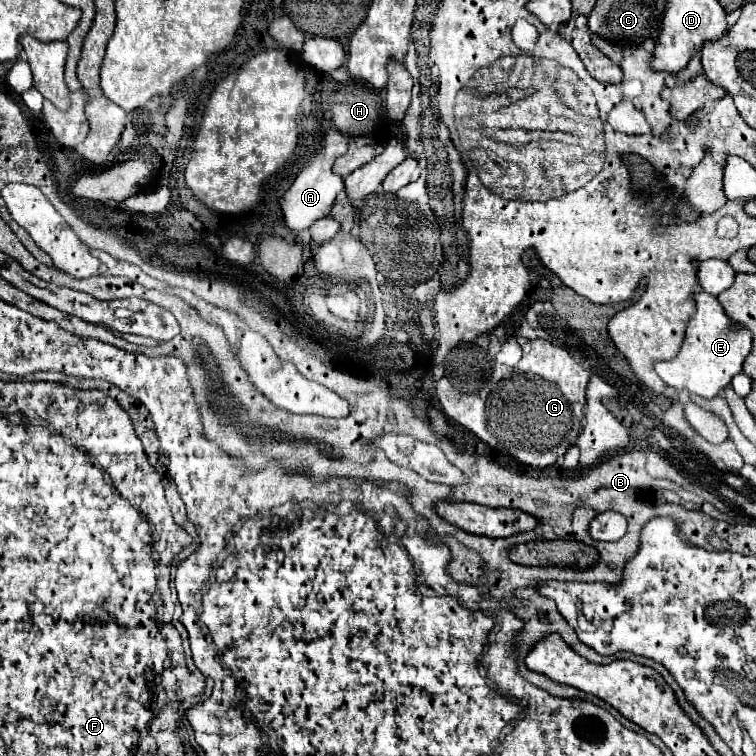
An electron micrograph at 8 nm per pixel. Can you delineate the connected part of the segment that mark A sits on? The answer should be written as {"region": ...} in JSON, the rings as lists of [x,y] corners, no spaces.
{"region":[[[325,149],[317,159],[313,159],[311,165],[297,175],[297,179],[293,181],[293,185],[283,195],[281,209],[283,209],[285,225],[291,231],[309,229],[317,219],[327,217],[331,213],[331,205],[333,205],[335,197],[343,191],[343,187],[345,187],[343,179],[331,171],[331,165],[333,165],[333,155],[331,153],[333,153],[333,149],[329,149],[329,151]]]}

